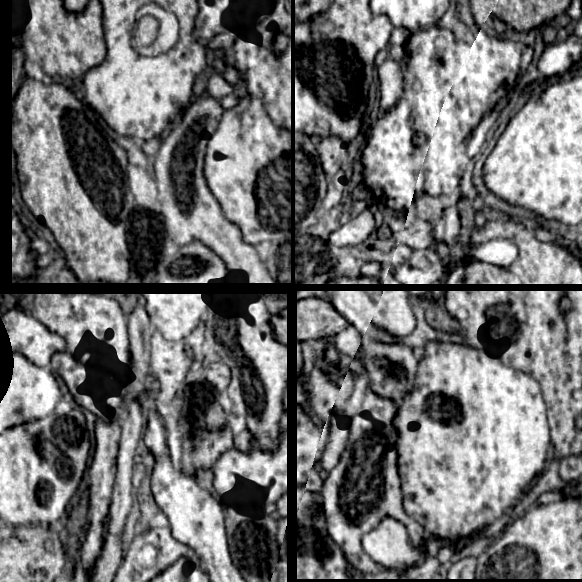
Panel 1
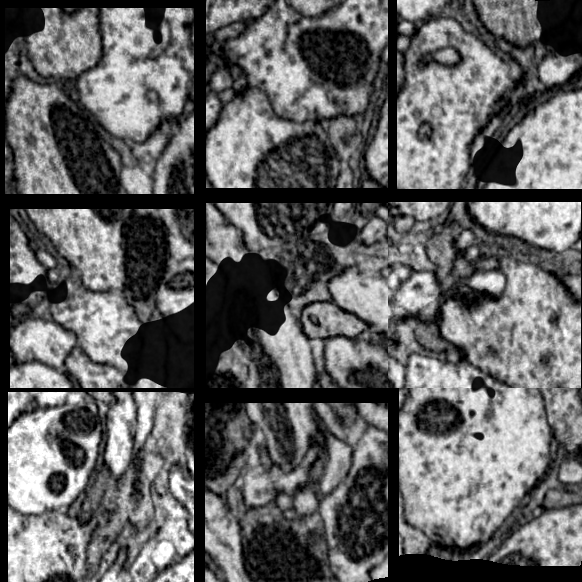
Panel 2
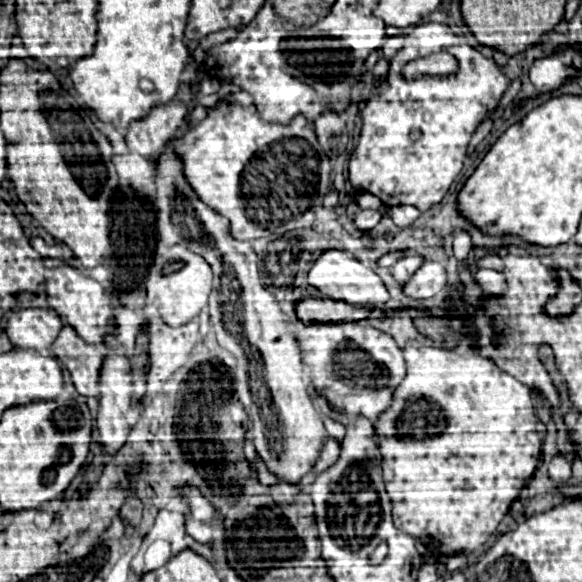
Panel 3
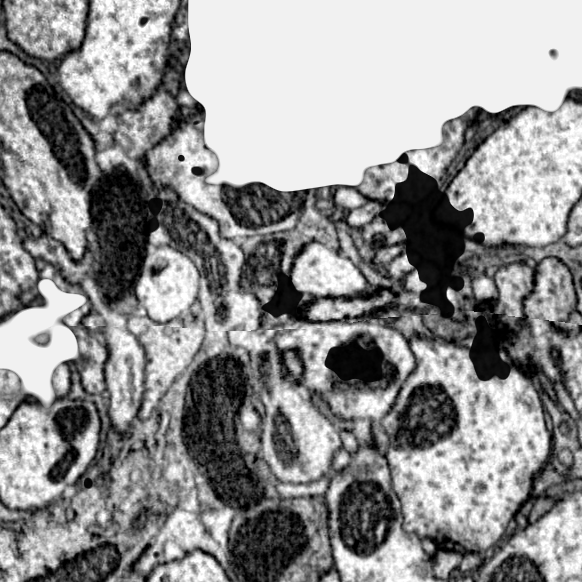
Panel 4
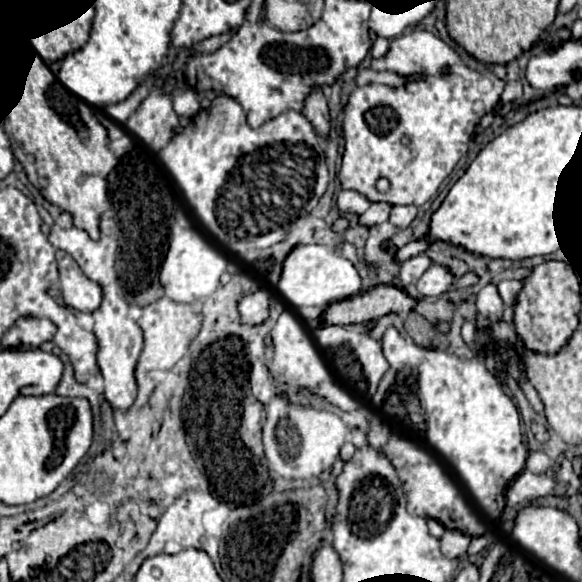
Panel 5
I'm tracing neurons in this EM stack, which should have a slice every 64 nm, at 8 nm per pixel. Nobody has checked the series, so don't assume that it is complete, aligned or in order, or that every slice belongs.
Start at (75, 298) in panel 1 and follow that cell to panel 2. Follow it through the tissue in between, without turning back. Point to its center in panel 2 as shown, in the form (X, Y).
(107, 331)

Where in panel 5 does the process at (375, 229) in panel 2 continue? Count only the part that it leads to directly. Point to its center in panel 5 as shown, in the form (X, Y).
(379, 213)

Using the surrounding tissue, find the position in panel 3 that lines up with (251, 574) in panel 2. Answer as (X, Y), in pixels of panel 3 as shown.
(240, 559)

